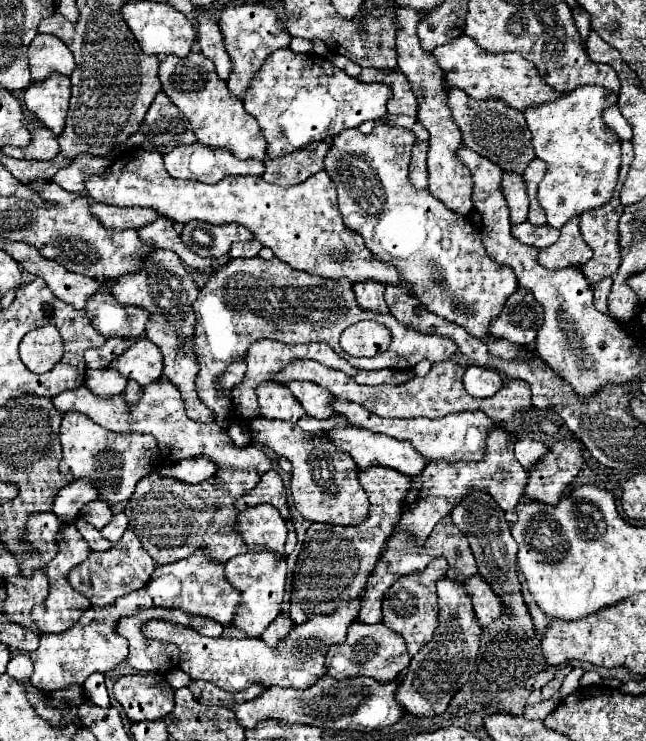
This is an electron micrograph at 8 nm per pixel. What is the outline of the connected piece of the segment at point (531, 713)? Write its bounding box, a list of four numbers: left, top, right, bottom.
[523,700,557,720]

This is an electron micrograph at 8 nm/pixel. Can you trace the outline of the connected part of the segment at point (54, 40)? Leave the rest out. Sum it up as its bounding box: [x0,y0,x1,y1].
[27,34,75,80]

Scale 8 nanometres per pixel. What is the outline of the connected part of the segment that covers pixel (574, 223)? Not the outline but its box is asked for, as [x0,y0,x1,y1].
[539,216,591,270]

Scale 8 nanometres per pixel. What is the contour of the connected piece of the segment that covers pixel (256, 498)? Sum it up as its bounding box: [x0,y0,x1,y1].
[235,470,295,554]

